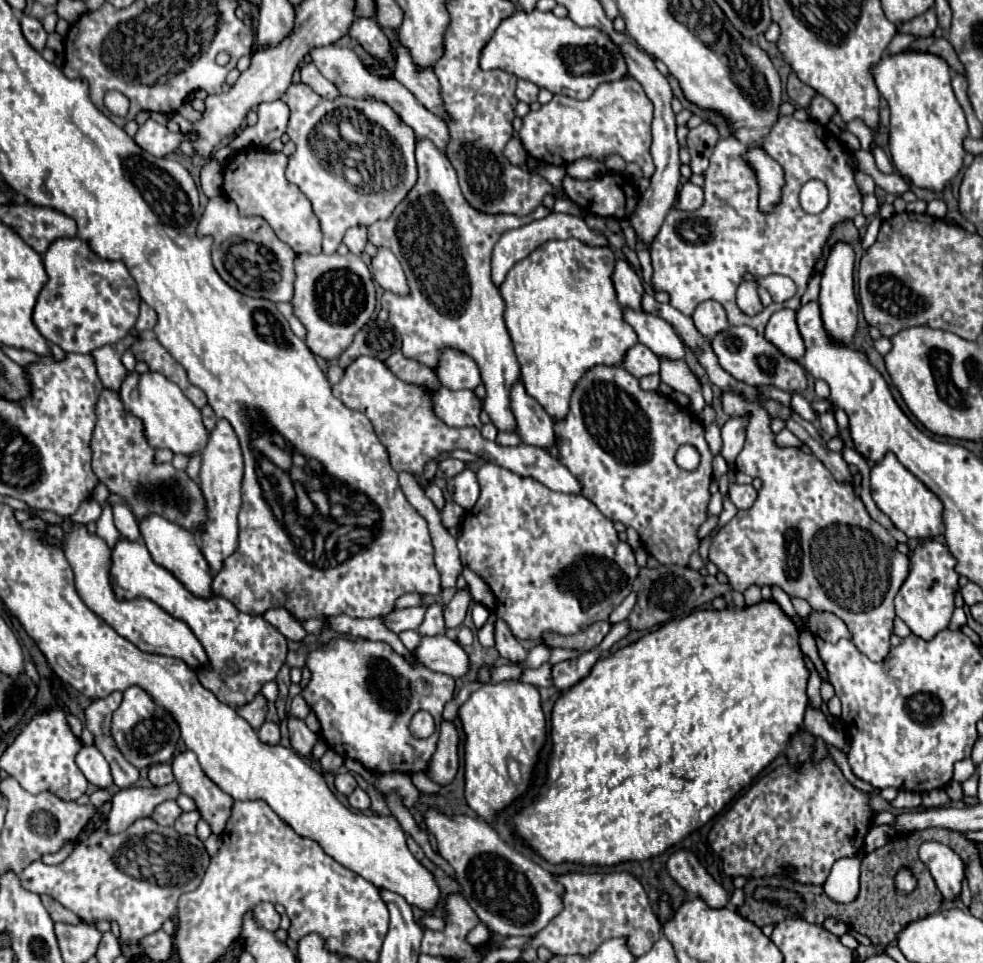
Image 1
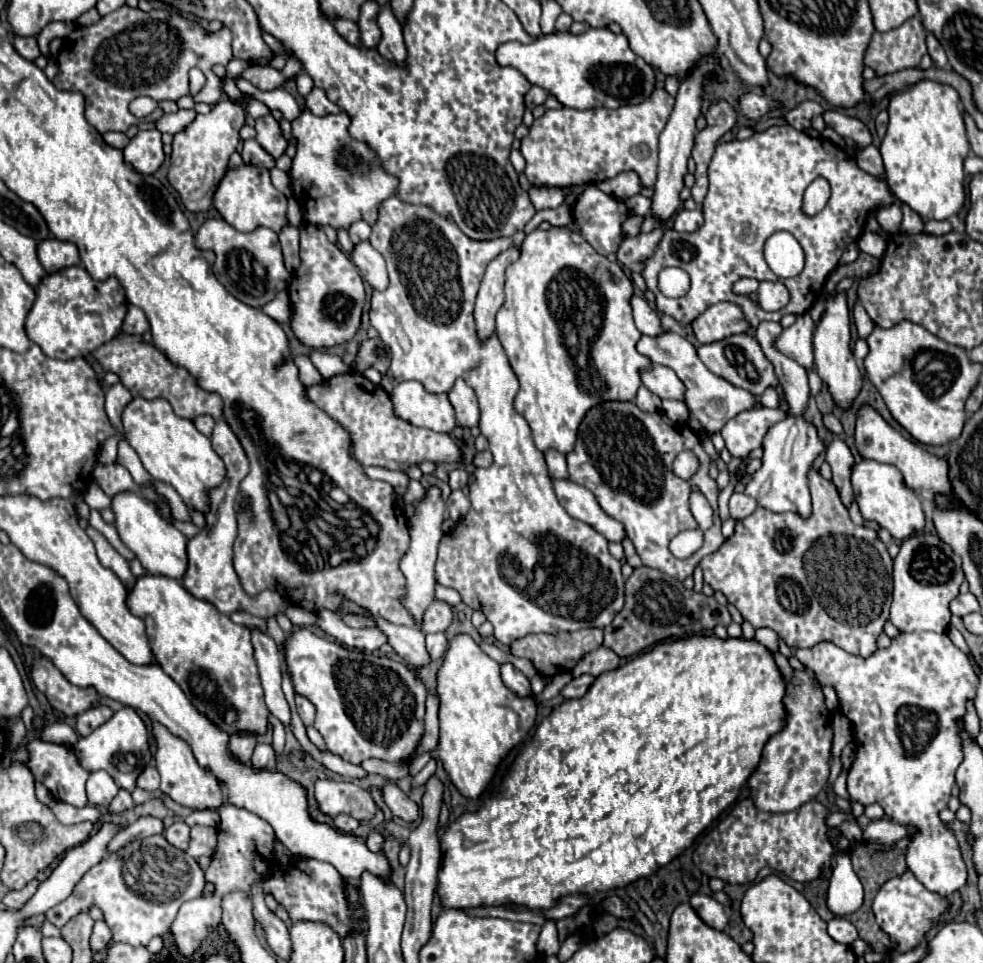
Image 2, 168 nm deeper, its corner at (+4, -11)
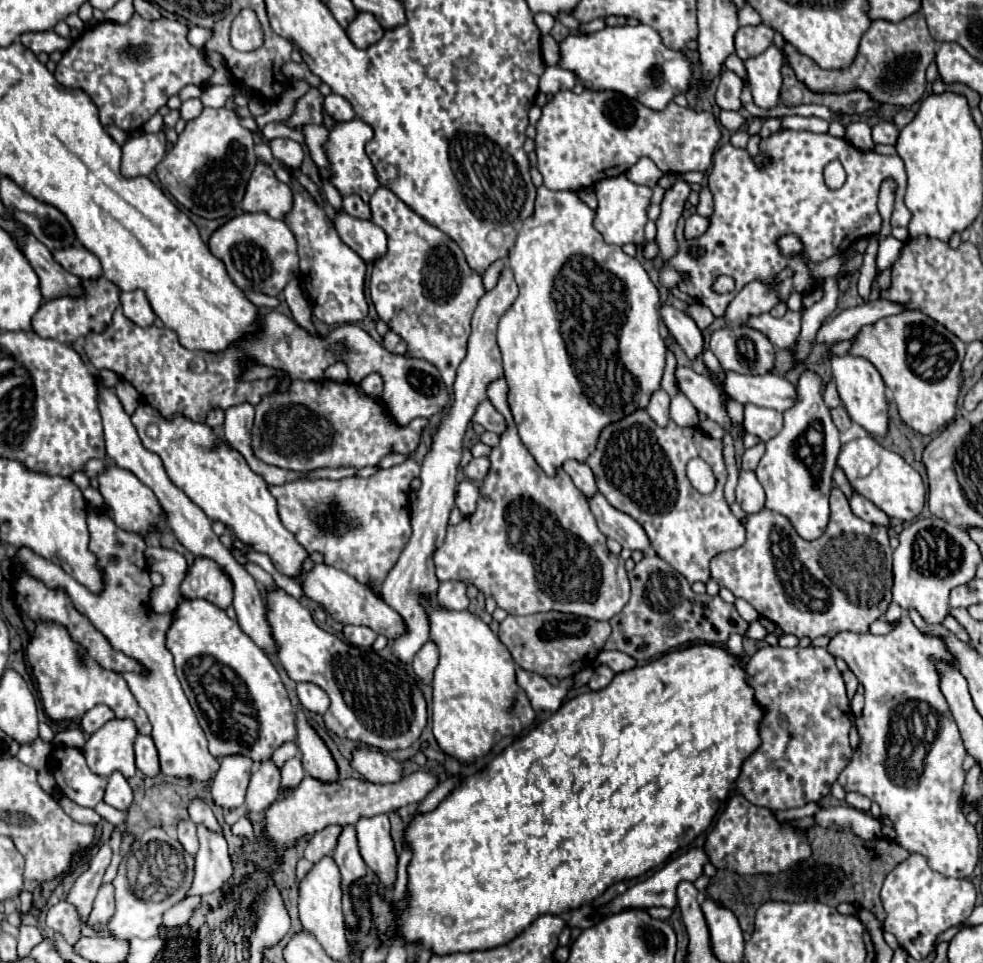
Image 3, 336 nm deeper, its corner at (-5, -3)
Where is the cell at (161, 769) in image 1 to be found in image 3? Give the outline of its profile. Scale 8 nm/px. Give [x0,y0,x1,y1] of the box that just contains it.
[135,736,161,778]

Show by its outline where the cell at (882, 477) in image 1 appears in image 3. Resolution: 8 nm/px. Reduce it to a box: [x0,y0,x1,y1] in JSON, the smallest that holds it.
[837,436,925,522]

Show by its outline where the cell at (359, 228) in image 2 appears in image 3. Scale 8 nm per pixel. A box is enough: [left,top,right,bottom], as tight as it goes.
[343,196,371,220]

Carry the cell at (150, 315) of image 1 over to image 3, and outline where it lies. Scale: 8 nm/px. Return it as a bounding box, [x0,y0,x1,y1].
[121,290,157,326]

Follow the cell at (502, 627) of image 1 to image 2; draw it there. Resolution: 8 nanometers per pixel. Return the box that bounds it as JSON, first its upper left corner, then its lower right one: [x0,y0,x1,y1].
[502,664,534,698]

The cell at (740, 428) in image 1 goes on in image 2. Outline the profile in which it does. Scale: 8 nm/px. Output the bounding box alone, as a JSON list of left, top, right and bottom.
[722,408,786,458]

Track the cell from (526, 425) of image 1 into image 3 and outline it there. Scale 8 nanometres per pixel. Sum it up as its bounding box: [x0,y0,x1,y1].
[563,460,597,496]

